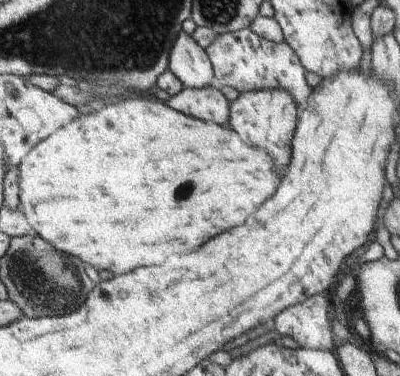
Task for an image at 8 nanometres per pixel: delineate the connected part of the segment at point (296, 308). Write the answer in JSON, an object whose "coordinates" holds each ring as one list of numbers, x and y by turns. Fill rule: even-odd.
{"coordinates":[[322,293,310,297,303,303,288,307,273,321,275,330,282,337,292,337,300,347,330,351,334,345,339,344,333,334,333,330,331,330,332,312,328,303,330,299,330,295]]}

